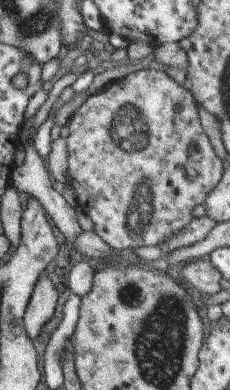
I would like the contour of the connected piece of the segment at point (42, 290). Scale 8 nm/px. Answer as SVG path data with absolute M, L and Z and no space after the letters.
M40 274L35 281L22 320L26 335L31 340L39 332L41 326L52 316L56 302L56 287L51 283L47 275Z

